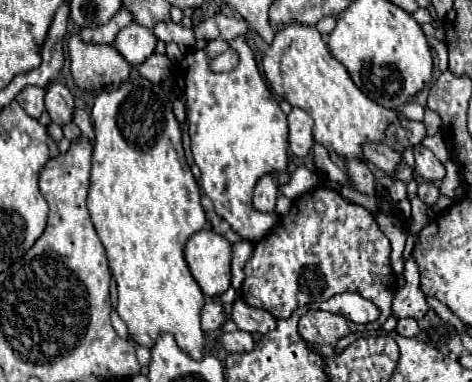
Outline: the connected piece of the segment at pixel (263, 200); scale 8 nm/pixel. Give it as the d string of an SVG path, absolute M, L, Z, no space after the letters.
M271 173L263 175L257 185L255 185L255 193L253 193L253 205L259 211L273 211L275 209L275 201L277 201L277 193L279 187L273 179Z

